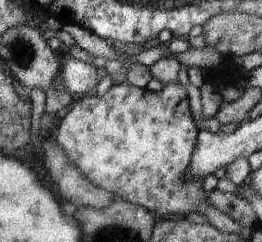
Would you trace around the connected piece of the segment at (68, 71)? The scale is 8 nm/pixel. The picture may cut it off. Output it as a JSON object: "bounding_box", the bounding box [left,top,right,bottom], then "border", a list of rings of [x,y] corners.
{"bounding_box":[59,59,101,98],"border":[[[77,59],[61,68],[59,87],[74,98],[88,94],[101,80],[101,70]]]}

